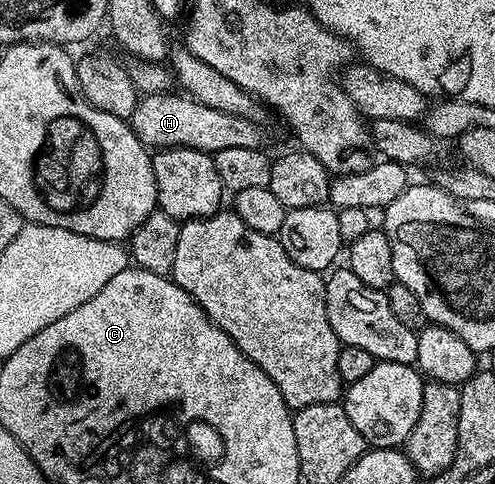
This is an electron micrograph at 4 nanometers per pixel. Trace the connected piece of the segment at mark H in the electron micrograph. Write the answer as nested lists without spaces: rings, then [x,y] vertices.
[[[162,92],[143,96],[135,107],[129,123],[139,141],[147,145],[148,149],[192,148],[214,154],[221,150],[230,150],[233,146],[245,150],[264,147],[263,132],[254,124],[254,119],[213,110],[213,106],[205,106],[186,94],[175,95]]]

